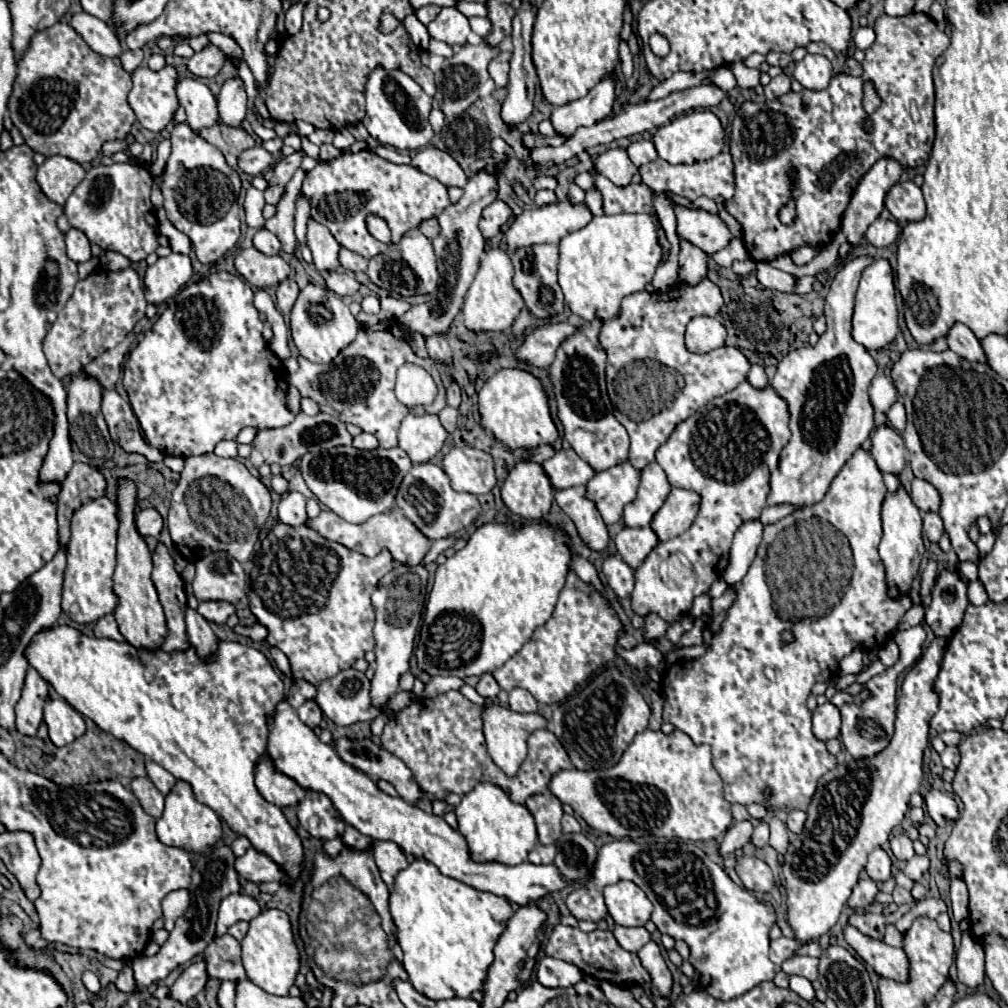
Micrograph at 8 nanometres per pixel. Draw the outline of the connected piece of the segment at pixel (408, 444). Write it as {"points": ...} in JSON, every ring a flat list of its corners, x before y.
{"points":[[407,415,401,423,397,439,397,445,409,455,413,463,427,463,441,451,447,431,439,423,437,415]]}

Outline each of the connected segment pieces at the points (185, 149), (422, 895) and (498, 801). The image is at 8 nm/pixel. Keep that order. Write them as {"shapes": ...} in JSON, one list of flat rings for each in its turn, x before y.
{"shapes":[[[175,123,169,139,173,151,167,159,161,187,165,197,163,207,169,213,169,221,189,235,197,259,201,263,215,263,233,249,239,239,239,175,225,163,223,153,209,145,199,133,193,133,187,123]],[[415,859,395,879,395,891,391,893,391,915,397,927,397,941,403,949,403,967,409,975,409,983,429,999,453,999,469,997,481,989,487,977,487,969,493,963,493,947,499,935,505,931,513,909,507,899,493,893,477,891,457,879,445,877,433,863]],[[479,783,471,793,463,795,455,807,459,833,467,839,469,857,475,863,497,861,503,865,519,865,537,843,537,829,533,815,525,805,513,803,507,793,493,783]]]}

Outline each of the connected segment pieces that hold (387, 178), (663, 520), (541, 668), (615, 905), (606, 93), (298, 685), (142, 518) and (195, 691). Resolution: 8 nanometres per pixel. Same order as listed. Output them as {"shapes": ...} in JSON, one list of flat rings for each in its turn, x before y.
{"shapes":[[[371,151,341,153,327,165,315,165,307,171,301,195,309,199,311,219,325,225,341,247,355,251,367,259,385,253,389,245,379,243,369,235,365,227,365,215,381,215,391,229,391,243,397,243,403,233,419,227,421,221,437,217,447,205,451,205,447,187,437,179,421,173,411,165,395,165]],[[671,489,663,507,655,513,651,521,651,529,659,537,659,541,667,541,685,533,697,517,699,495,685,489]],[[569,569,551,619,537,627,523,649,491,675,503,691,521,687,527,689,539,703,553,705,569,697,577,687,585,685,601,667,615,661,615,647,619,645,617,641,623,631,625,627,617,611,611,607,605,595,593,585,581,581]],[[619,881,603,887,609,915,617,925,637,927,651,919,653,905,647,895,633,881]],[[613,75,603,79,599,85,595,85,585,97,571,101,563,107,551,109,551,125,557,131,557,135,571,135,577,127,591,127,597,121,611,115,615,103,615,83]],[[295,681,293,687,291,687,291,691,289,691,289,695,287,695,287,701,291,705,303,705,305,701,313,699,315,693,317,693,315,685,311,685,307,681]],[[143,509,137,519,135,519,135,525,137,525,137,531,147,537,147,535,159,535,161,533,161,527,163,527,163,519,161,515,157,513,157,509]],[[53,625,31,639,23,657,71,707,95,721,103,731,123,739,135,751,165,767,175,779,187,781,197,801,211,807,237,835,247,837,255,851,267,853,289,877,289,885,295,885,305,869,301,839,283,811,259,795,253,777,253,767,267,749,269,731,265,719,285,699,283,681,261,651,241,643,219,641,217,657,203,661,193,647,177,653,147,653,127,643,87,637,69,625]]]}

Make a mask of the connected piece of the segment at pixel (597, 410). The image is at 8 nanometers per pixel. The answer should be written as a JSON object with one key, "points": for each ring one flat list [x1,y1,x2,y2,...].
{"points":[[595,319,585,325,585,329,579,329,575,335,565,339,557,351,555,361,551,363,551,381,555,387,555,397,557,397,557,409,559,409,559,419,565,429,565,439,571,443,573,451,587,461,597,473,603,469,609,469,611,465,619,465,619,461,627,461,629,455,629,435,623,429,623,425,613,417,613,405,607,397,607,387,605,387,605,351,599,345,599,329,601,321]]}

